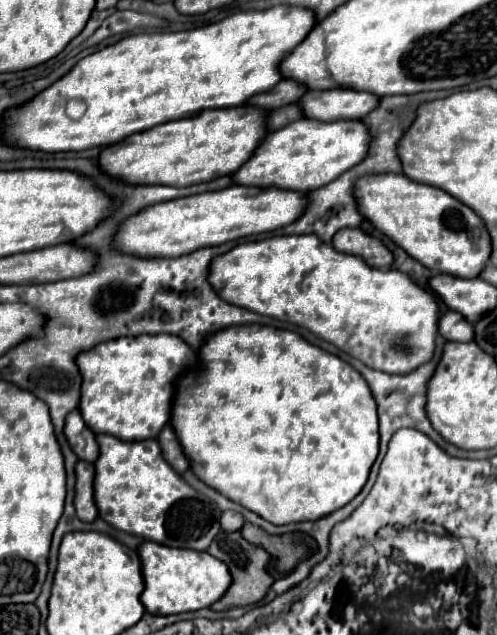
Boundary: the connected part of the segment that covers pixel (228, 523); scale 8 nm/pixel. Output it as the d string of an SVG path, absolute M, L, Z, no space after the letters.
M223 512L221 524L223 524L223 530L227 532L239 532L245 526L245 516L239 512Z

